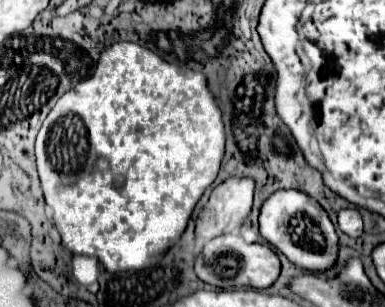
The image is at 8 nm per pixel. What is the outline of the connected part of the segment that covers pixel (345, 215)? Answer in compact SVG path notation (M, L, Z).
M344 208L338 212L338 224L340 230L346 232L352 238L362 236L362 216L356 208Z

